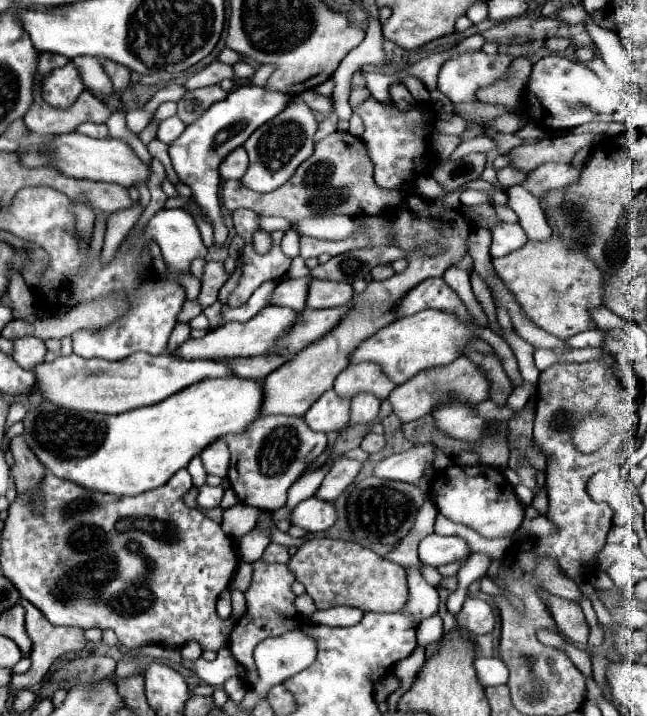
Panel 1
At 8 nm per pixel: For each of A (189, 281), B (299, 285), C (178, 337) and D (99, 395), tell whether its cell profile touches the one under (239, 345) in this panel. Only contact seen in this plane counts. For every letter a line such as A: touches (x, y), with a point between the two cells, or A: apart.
A: apart
B: touches (285, 306)
C: touches (180, 344)
D: touches (193, 359)

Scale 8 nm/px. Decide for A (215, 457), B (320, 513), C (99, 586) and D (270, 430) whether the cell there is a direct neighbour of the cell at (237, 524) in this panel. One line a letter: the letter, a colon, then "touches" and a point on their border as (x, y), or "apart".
A: apart
B: apart
C: touches (225, 532)
D: touches (251, 506)

